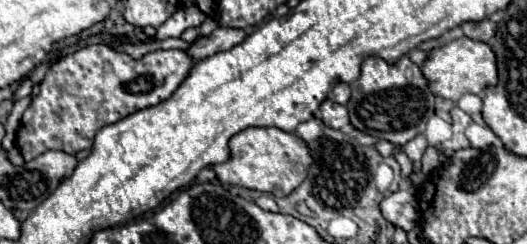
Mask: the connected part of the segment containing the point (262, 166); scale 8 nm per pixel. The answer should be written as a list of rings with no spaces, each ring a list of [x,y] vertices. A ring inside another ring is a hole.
[[[246,128],[230,140],[230,150],[232,158],[228,162],[212,166],[218,180],[258,192],[270,192],[276,198],[292,194],[306,180],[308,168],[314,162],[306,142],[280,128]]]

